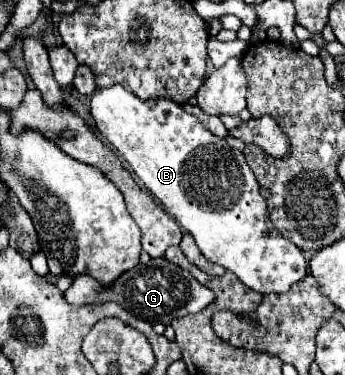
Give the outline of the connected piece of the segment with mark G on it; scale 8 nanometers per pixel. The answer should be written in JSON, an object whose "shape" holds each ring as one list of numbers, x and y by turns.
{"shape":[[152,258,150,264,146,264,146,266,138,264,134,270,122,274,110,288,102,288,96,280,92,280,92,276,82,274,82,276,74,278,72,286,64,292,64,300,68,300,68,304,72,304,72,306,116,302,140,320,146,320,150,324,162,322,168,326,172,320,186,316,186,314,196,314,202,308,206,308,208,304,212,304,214,294,206,286,198,284,198,280,194,280,194,276,188,270,184,270,176,264,170,264,164,258]]}

